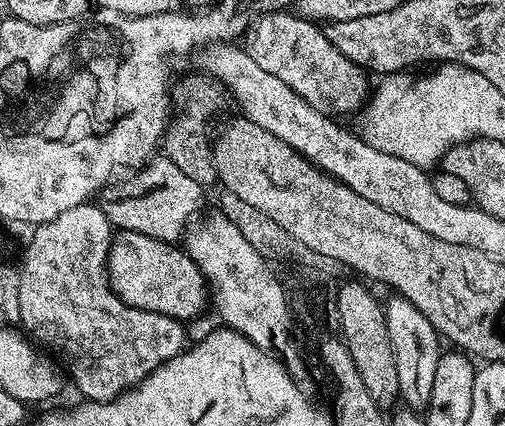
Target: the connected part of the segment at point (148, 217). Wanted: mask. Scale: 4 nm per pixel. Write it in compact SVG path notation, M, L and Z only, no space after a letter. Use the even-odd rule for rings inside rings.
M165 156L156 157L146 167L145 173L144 178L129 183L120 198L106 203L107 218L116 231L144 234L161 242L178 243L188 233L187 225L203 202L205 187L190 176L185 176L185 172L181 172L181 168L177 168L177 164Z

